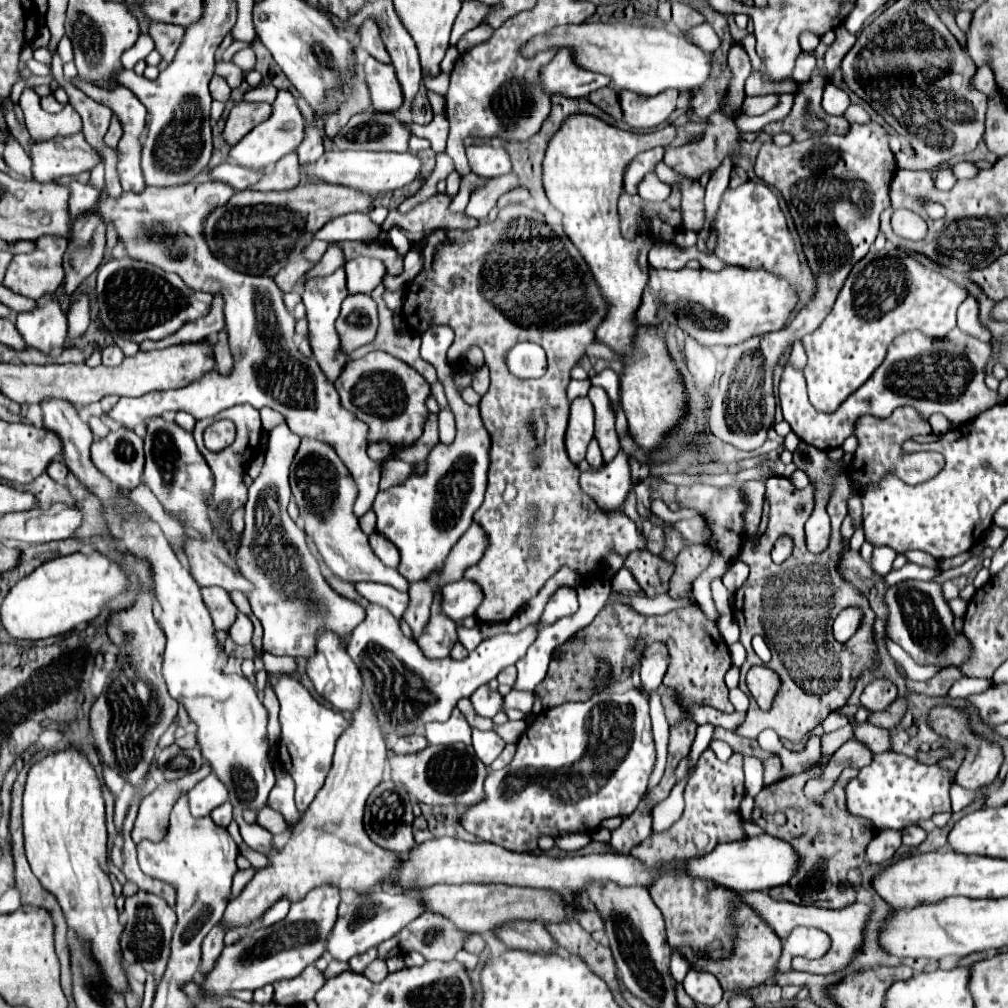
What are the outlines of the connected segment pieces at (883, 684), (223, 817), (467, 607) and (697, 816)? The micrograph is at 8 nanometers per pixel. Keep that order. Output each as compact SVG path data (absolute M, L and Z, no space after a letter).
M873 679L861 693L861 705L871 711L881 711L897 697L897 687L887 679Z
M227 801L227 803L223 803L223 805L219 805L217 809L213 809L211 811L211 819L215 821L215 823L219 823L221 827L227 827L229 823L231 823L231 803Z
M459 579L453 583L447 583L443 587L443 611L453 619L461 621L477 611L477 607L483 601L483 593L477 583Z
M705 749L691 777L687 779L683 797L685 797L685 811L681 819L663 833L651 831L651 835L645 841L641 841L631 849L633 857L645 861L647 865L671 863L675 859L701 857L713 851L715 845L725 841L745 839L745 835L741 833L741 813L739 813L739 803L745 797L741 753L733 753L729 761L719 761L711 749Z

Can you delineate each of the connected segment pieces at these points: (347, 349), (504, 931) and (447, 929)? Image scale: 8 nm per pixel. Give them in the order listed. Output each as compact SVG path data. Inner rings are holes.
M349 295L341 305L335 329L341 339L339 351L345 355L369 345L377 333L377 305L371 295Z
M515 921L495 931L497 937L511 949L523 949L527 953L557 953L555 939L547 933L541 921Z
M425 911L421 917L417 917L415 921L411 921L401 933L397 933L393 939L389 941L383 941L379 947L377 947L377 957L379 959L389 959L391 953L409 953L409 951L417 951L421 953L427 961L451 961L457 951L463 949L463 943L467 941L469 933L465 931L459 931L449 919L445 919L443 915L439 913L431 913L431 911Z

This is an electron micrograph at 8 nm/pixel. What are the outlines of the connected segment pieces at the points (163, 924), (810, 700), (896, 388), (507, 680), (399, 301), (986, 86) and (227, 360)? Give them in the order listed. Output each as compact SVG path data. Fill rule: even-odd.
M137 891L135 895L125 899L125 913L127 913L127 925L121 935L123 959L127 963L139 961L147 973L161 977L169 959L169 943L175 927L175 911L165 903L165 899L147 891Z
M843 469L837 471L831 485L833 485L833 493L827 503L827 513L831 517L833 533L831 533L829 549L825 553L813 555L805 547L803 525L809 519L811 509L815 505L813 501L815 484L810 483L803 491L799 491L785 477L771 477L767 481L767 497L771 503L771 511L769 511L769 527L761 537L759 545L753 547L749 541L745 541L745 547L741 549L739 559L751 567L751 573L749 579L743 583L743 609L737 609L739 613L735 613L737 623L741 627L739 641L747 649L747 661L741 667L739 689L745 691L745 675L749 667L761 663L761 659L757 659L751 647L753 635L765 637L769 649L773 651L771 661L765 665L777 671L783 679L779 697L773 701L773 707L767 713L763 713L755 703L755 699L749 695L751 705L747 711L747 719L737 727L737 733L741 737L757 739L757 735L763 729L771 727L781 739L789 739L795 743L803 741L803 737L807 737L813 727L823 723L823 719L833 709L843 707L847 703L847 697L851 695L859 675L873 667L871 663L877 653L877 645L873 639L875 613L867 597L849 581L845 581L839 573L841 549L845 543L841 535L841 521L847 515L847 499L855 495L855 485ZM799 505L803 505L803 513L797 513ZM781 533L789 533L793 537L795 551L785 563L775 565L769 553ZM851 605L861 607L865 619L859 631L849 641L839 643L833 637L833 621L839 615L839 611Z
M957 327L943 339L929 339L917 331L903 333L889 347L885 361L875 371L877 375L873 375L865 385L861 385L859 391L851 393L847 401L843 401L833 413L821 413L815 411L813 405L809 405L803 371L795 369L791 363L785 363L779 383L779 401L783 417L799 439L823 451L841 447L843 441L853 435L859 417L889 417L897 407L903 405L911 405L921 417L929 419L933 413L941 413L953 425L963 425L965 421L1001 403L999 393L989 391L985 385L985 365L989 361L989 355L989 343L969 337Z
M509 666L497 675L497 681L499 684L509 685L509 687L513 687L515 685L515 679L517 679L517 669L515 666Z
M385 291L383 301L391 311L397 311L403 305L403 291Z
M979 67L979 69L975 71L975 77L971 77L971 79L973 79L973 81L971 81L973 89L977 89L977 91L985 93L987 97L993 97L993 93L997 91L993 71L991 71L991 69L987 69L987 67Z
M219 331L217 333L217 341L215 341L215 365L219 371L227 373L231 369L231 353L229 353L229 343L227 343L227 331Z

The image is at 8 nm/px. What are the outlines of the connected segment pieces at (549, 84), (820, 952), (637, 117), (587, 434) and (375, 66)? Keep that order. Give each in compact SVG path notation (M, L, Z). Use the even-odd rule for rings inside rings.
M569 49L559 51L543 69L539 71L541 87L547 95L567 95L567 97L587 97L591 91L609 85L609 79L595 75L573 65Z
M797 927L783 943L783 955L779 959L777 973L791 971L791 959L797 955L803 955L807 959L817 959L823 957L827 951L829 951L827 933L821 933L819 929L813 927Z
M619 91L623 119L635 129L651 129L663 123L675 109L679 91L663 91L655 97L645 97L633 91Z
M577 397L571 401L569 425L565 433L565 449L575 465L585 459L585 451L591 437L593 437L593 405L589 397Z
M373 57L365 61L365 81L371 95L371 105L377 111L393 111L403 105L401 85L395 77L393 65L379 63Z

